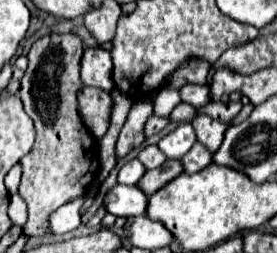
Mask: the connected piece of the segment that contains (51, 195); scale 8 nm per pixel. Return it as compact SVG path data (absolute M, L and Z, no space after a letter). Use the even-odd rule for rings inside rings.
M47 35L37 39L29 49L29 67L21 79L21 101L25 113L35 125L35 143L29 155L19 163L23 167L23 177L19 185L19 195L29 205L29 219L23 231L31 237L49 233L47 219L63 203L79 197L85 187L93 181L99 169L99 147L97 139L87 131L77 113L77 91L83 87L79 79L79 61L83 55L83 45L77 35Z

